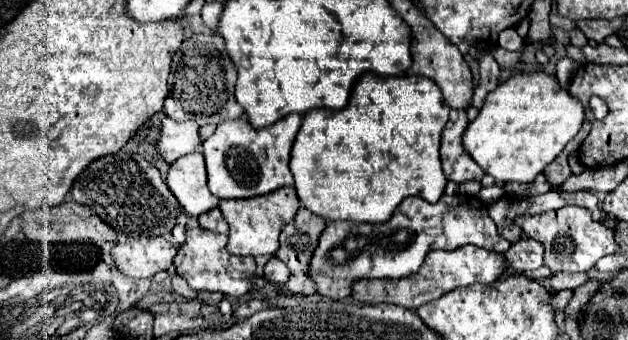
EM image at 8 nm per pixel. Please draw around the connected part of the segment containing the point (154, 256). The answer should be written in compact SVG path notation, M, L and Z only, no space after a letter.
M138 236L116 244L112 248L112 258L126 276L152 278L156 272L166 270L172 264L176 252L176 246L164 236Z

